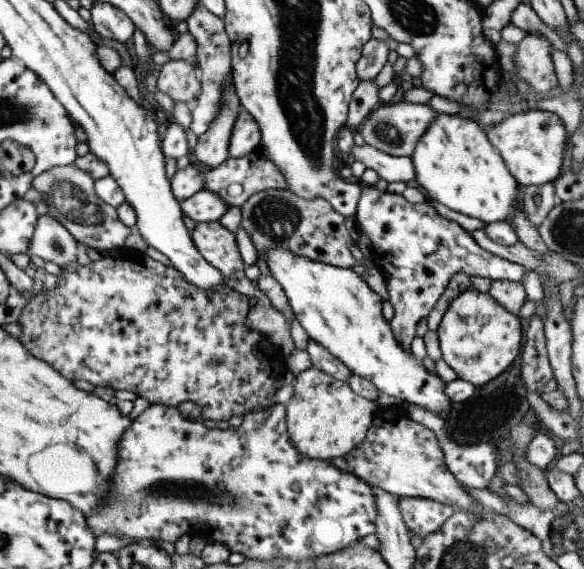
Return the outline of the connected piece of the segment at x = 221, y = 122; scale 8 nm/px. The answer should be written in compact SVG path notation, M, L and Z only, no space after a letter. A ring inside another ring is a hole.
M233 83L226 88L222 99L224 99L221 103L222 111L218 114L217 120L205 134L197 138L197 144L190 153L192 161L205 167L205 170L219 167L229 157L229 140L241 109Z

